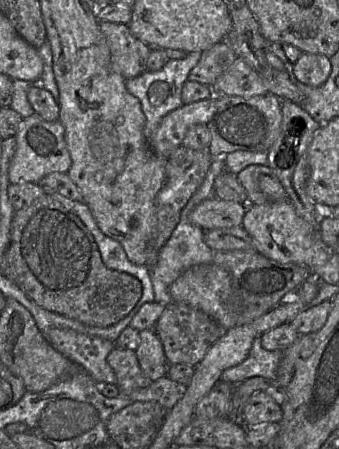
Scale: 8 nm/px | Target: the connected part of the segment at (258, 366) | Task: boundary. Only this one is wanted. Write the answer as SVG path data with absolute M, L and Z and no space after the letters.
M256 337L248 357L240 364L226 369L221 374L221 381L233 385L252 377L263 377L274 381L282 359L282 351L268 351L262 347L261 338Z

